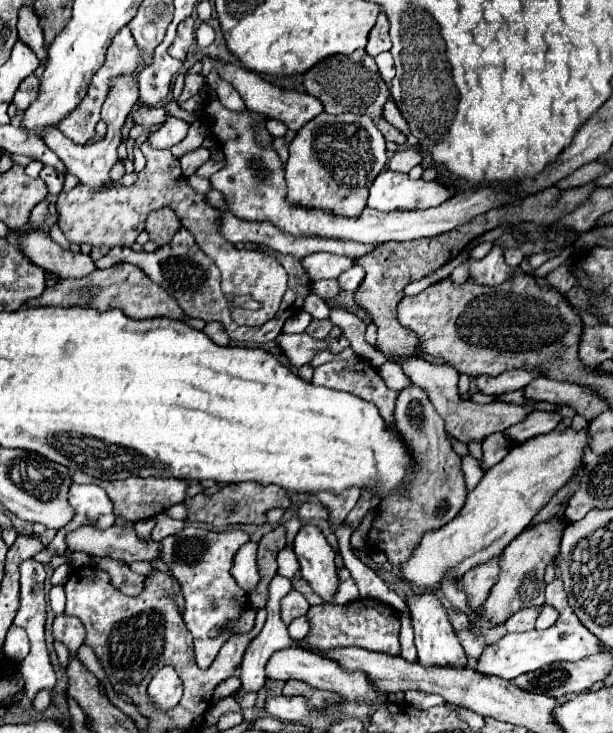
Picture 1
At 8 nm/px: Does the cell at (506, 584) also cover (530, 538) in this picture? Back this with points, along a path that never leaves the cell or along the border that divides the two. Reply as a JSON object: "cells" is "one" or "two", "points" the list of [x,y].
{"cells":"one","points":[[525,565]]}

